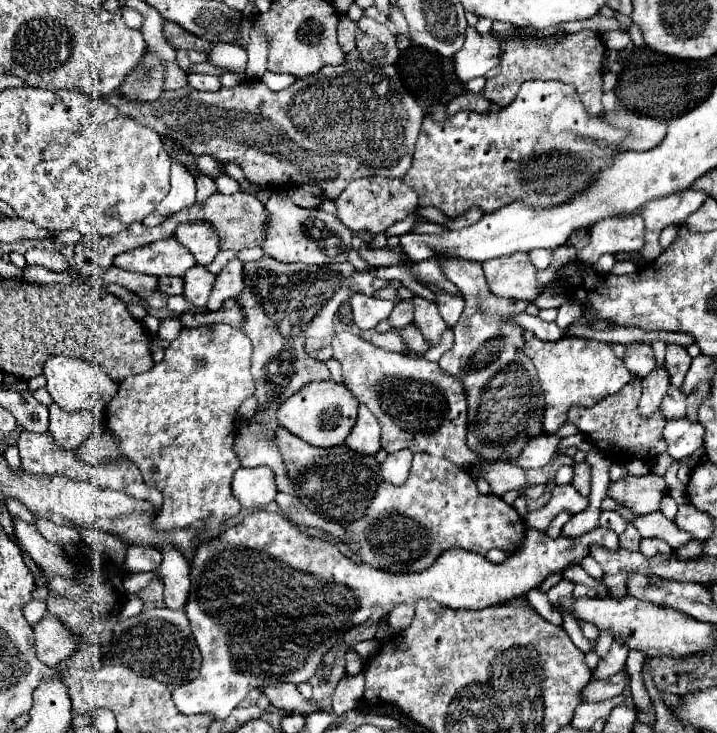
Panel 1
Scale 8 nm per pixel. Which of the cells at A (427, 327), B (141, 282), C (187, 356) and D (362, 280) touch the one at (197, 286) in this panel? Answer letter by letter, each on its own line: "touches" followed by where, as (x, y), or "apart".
A: apart
B: apart
C: apart
D: apart

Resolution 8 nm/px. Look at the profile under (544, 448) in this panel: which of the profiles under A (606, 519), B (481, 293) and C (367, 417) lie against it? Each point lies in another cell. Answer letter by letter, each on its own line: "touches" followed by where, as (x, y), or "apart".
A: apart
B: touches (524, 445)
C: apart

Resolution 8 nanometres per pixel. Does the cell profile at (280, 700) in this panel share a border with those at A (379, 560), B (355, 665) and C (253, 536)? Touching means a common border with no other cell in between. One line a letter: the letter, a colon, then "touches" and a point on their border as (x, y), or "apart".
A: apart
B: apart
C: touches (277, 682)

